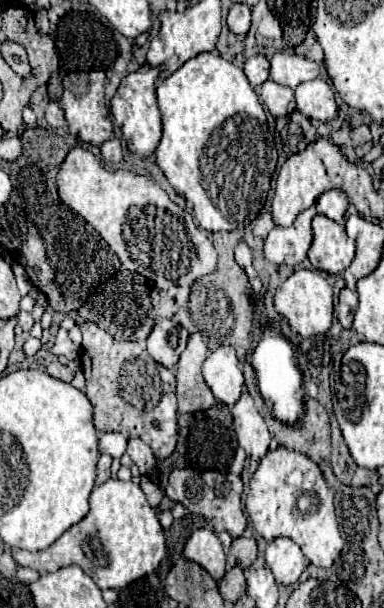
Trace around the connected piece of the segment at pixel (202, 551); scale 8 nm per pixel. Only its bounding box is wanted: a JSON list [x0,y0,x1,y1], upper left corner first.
[183,528,225,580]

